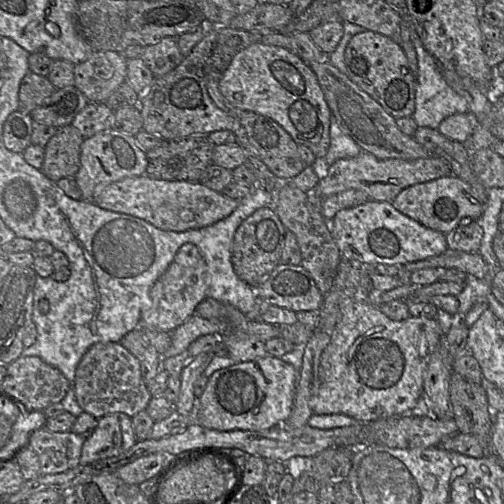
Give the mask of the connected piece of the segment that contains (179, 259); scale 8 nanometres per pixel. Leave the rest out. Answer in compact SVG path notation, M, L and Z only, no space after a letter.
M192 243L183 244L173 261L150 290L148 303L141 311L142 328L171 332L195 314L196 306L207 297L207 266L200 249Z

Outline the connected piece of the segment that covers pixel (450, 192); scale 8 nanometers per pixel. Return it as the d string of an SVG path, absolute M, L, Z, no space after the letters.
M453 174L408 186L391 204L407 217L443 234L456 228L462 218L477 221L484 210L484 203L478 200L470 186Z

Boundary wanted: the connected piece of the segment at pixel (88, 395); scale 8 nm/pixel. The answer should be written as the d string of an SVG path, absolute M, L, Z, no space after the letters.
M119 342L96 343L86 351L76 368L73 389L83 412L97 419L114 413L124 413L132 417L144 411L152 397L141 375L138 359Z

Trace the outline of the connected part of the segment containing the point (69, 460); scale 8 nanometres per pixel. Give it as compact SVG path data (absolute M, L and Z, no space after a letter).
M42 427L35 430L24 443L33 450L40 462L40 474L63 473L80 465L85 438L73 432L52 432Z

